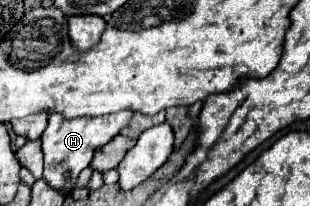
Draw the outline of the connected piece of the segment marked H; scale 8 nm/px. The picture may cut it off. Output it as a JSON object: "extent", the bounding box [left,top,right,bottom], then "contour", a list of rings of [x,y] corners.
{"extent":[42,109,134,189],"contour":[[[124,109],[112,115],[100,115],[100,117],[76,117],[66,119],[60,113],[50,113],[48,127],[42,133],[42,151],[44,151],[44,179],[54,189],[74,189],[78,173],[86,169],[92,161],[94,151],[108,143],[114,135],[118,135],[132,119],[134,111]]]}

